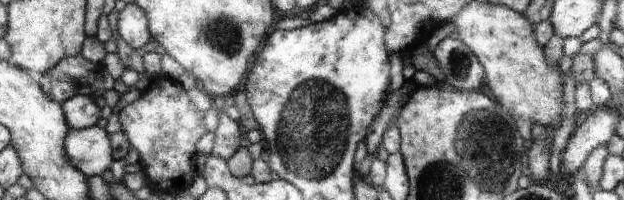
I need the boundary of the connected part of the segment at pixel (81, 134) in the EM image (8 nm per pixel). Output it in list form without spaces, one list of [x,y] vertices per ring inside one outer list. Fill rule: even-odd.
[[[99,126],[71,128],[67,154],[72,163],[89,177],[103,176],[116,160],[109,131]]]

